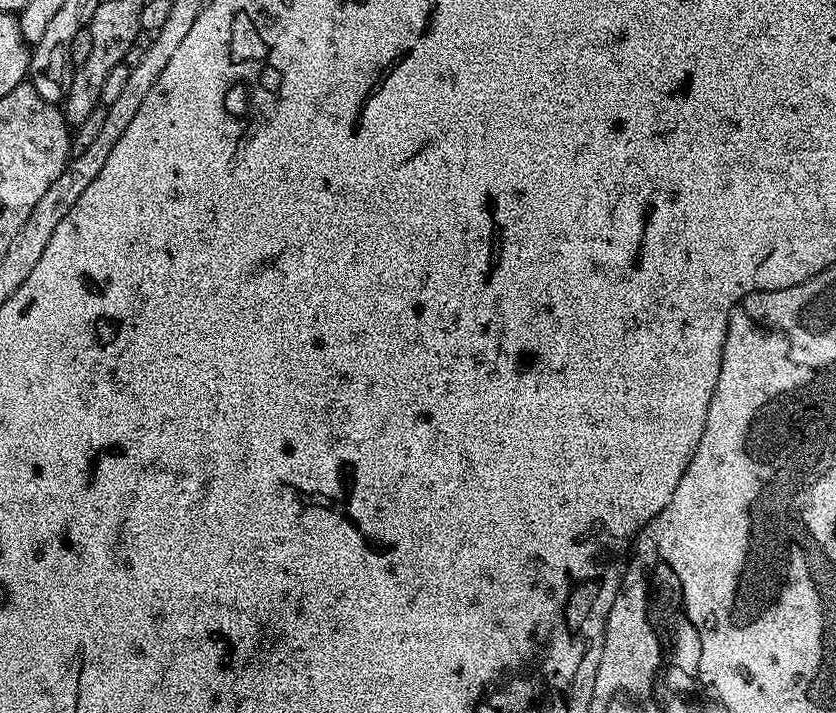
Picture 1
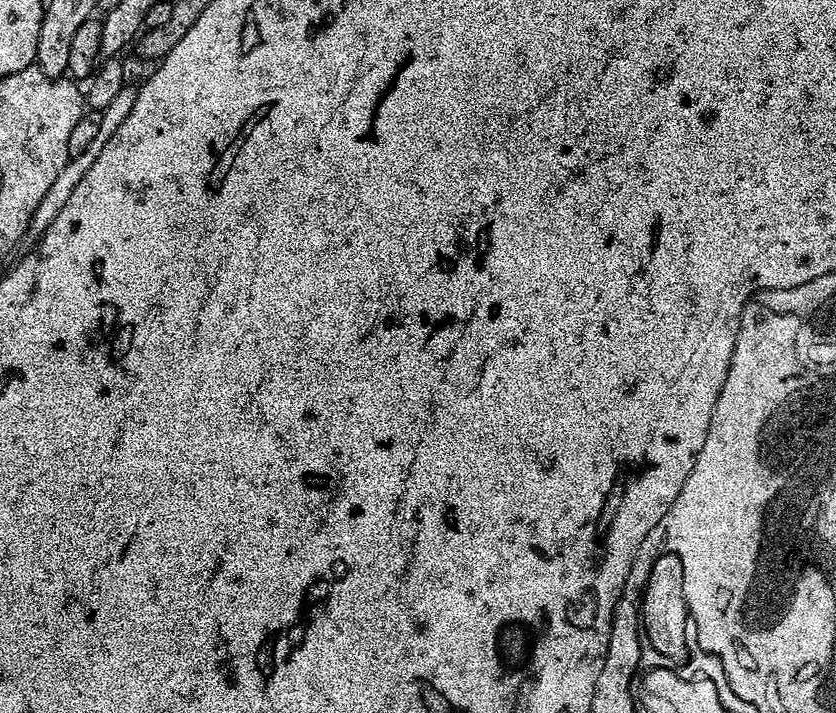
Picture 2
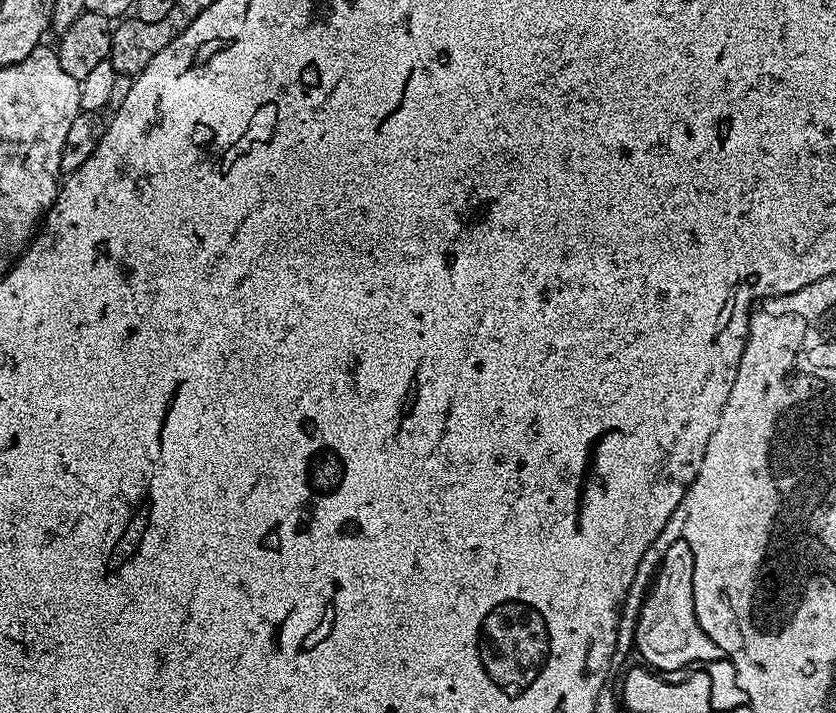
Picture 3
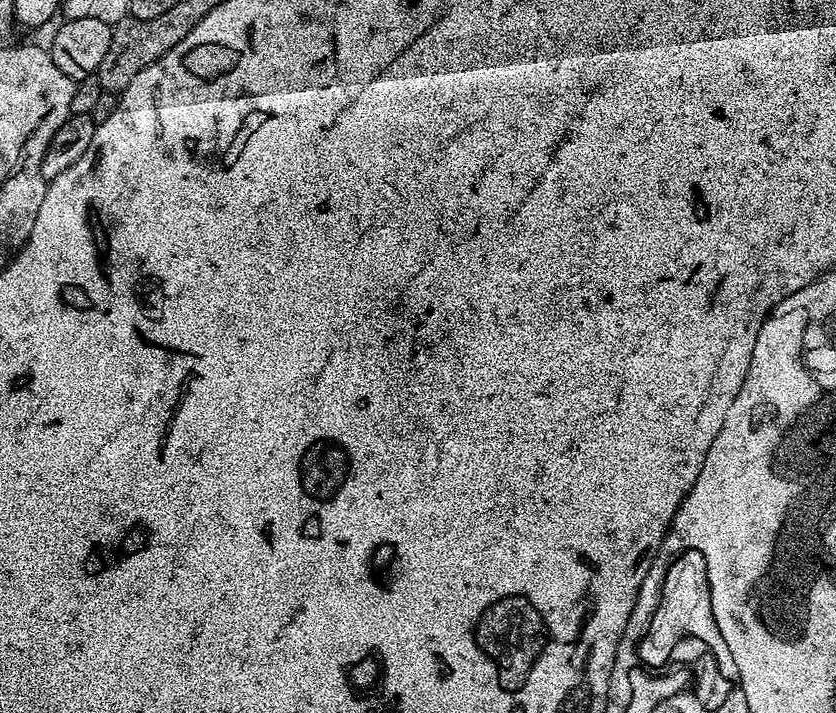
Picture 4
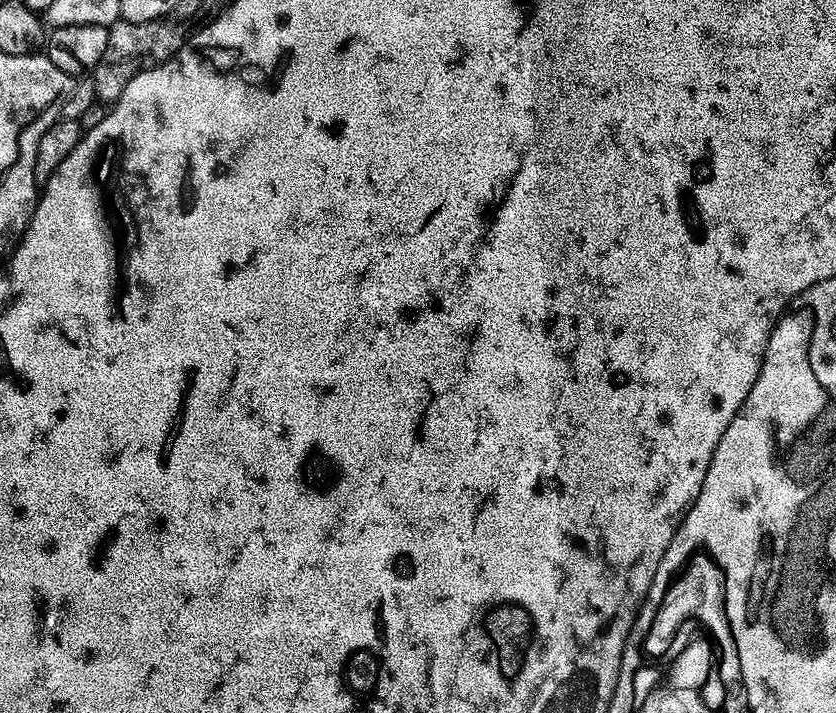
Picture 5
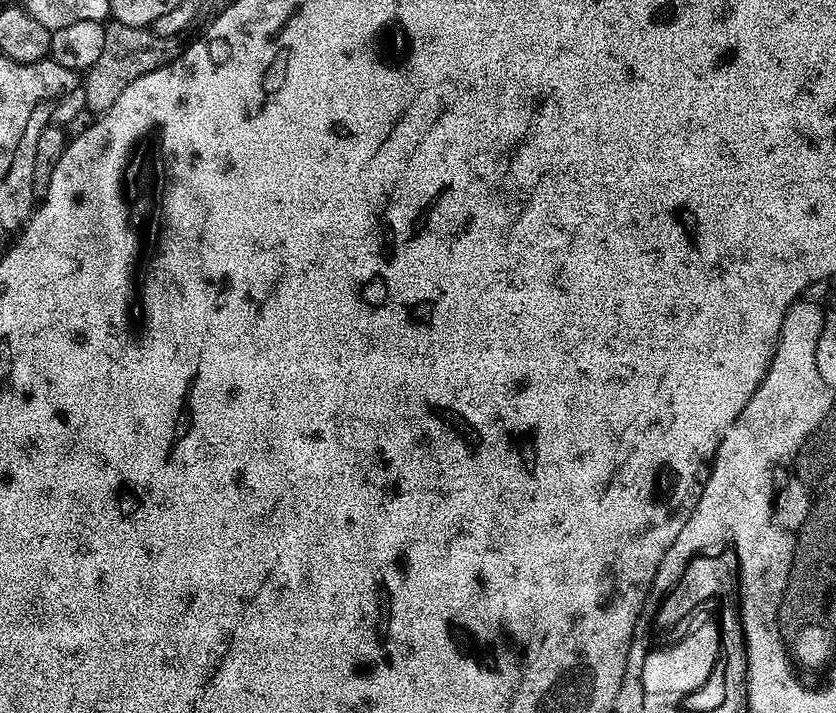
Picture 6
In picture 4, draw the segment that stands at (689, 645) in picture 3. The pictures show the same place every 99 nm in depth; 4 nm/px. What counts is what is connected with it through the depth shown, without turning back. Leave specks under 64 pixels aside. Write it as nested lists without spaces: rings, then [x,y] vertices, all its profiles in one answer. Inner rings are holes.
[[[690,552],[682,560],[674,562],[674,568],[670,570],[666,582],[660,583],[660,594],[654,601],[656,618],[650,628],[650,638],[644,632],[640,642],[636,642],[636,650],[642,656],[646,656],[646,660],[664,660],[682,632],[694,632],[694,634],[710,640],[710,632],[716,632],[716,628],[714,628],[710,610],[708,610],[708,594],[690,594],[690,592],[702,592],[702,590],[706,590],[702,558],[700,558],[700,554]],[[658,624],[662,624],[664,628],[656,628]],[[656,632],[658,632],[658,636],[654,636]],[[662,636],[666,636],[664,642],[660,642]],[[662,650],[666,650],[666,652],[662,652]]]

